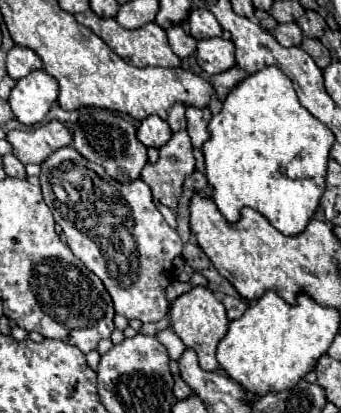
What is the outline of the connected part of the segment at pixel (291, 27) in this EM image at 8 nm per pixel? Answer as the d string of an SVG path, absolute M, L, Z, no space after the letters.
M286 23L286 25L278 25L274 29L274 37L284 47L298 47L304 35L302 35L302 31L300 31L300 27L296 23Z

